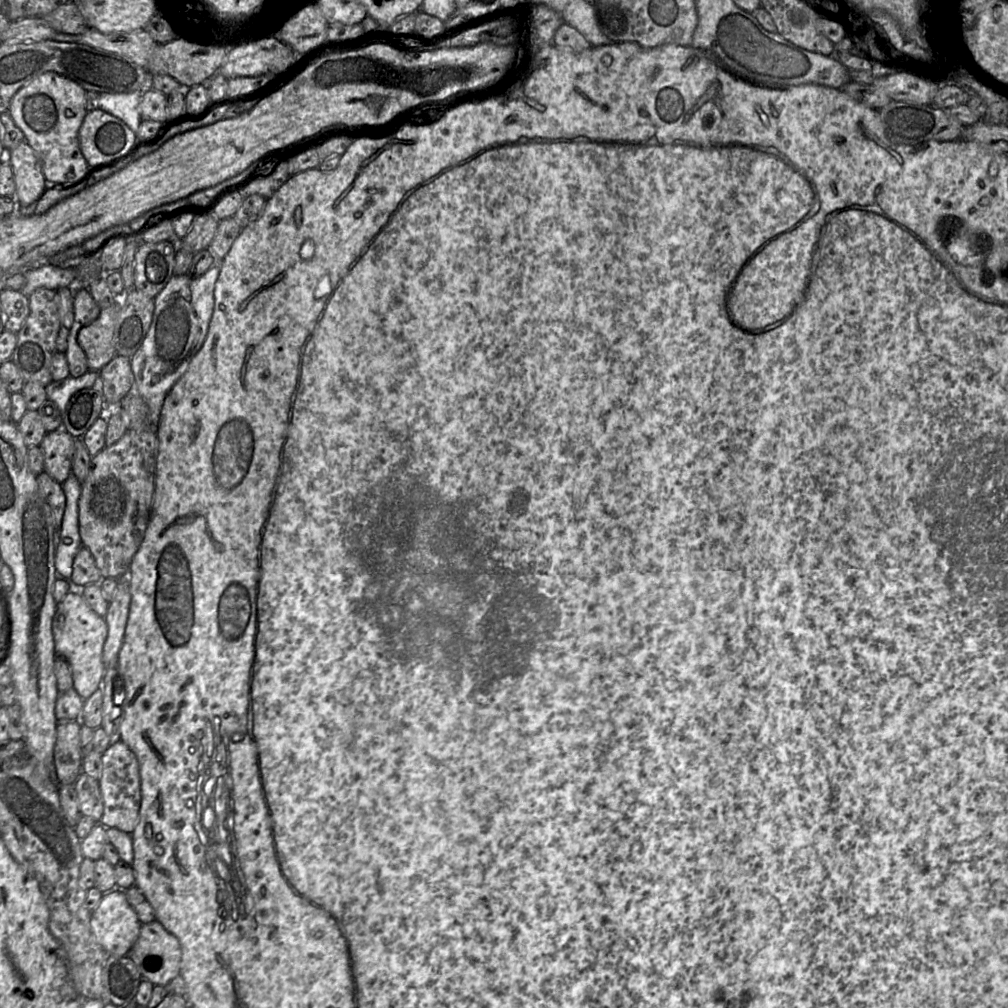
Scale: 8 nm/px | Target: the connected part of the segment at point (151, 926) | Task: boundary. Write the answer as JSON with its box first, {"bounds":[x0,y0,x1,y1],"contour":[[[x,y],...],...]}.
{"bounds":[129,919,180,986],"contour":[[[156,919],[141,925],[129,956],[137,965],[142,978],[154,985],[165,986],[180,975],[180,942]]]}

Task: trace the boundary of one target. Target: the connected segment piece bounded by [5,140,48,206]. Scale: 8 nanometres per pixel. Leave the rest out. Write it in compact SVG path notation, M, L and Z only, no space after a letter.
M24 140L7 151L5 160L10 163L13 170L16 198L20 206L38 202L48 184L36 152Z

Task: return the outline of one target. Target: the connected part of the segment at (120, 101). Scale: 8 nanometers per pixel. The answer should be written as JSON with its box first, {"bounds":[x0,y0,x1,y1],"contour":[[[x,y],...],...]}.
{"bounds":[98,91,142,133],"contour":[[[142,91],[99,93],[98,108],[122,120],[134,133],[142,121],[139,113]]]}

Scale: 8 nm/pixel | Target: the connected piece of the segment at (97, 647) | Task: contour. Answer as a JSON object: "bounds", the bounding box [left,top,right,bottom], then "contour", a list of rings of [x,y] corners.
{"bounds":[52,591,107,700],"contour":[[[69,591],[57,603],[52,619],[52,634],[55,652],[69,664],[73,689],[86,700],[102,686],[106,668],[103,662],[103,647],[107,638],[107,625],[104,617],[96,614],[85,602],[79,591]]]}

